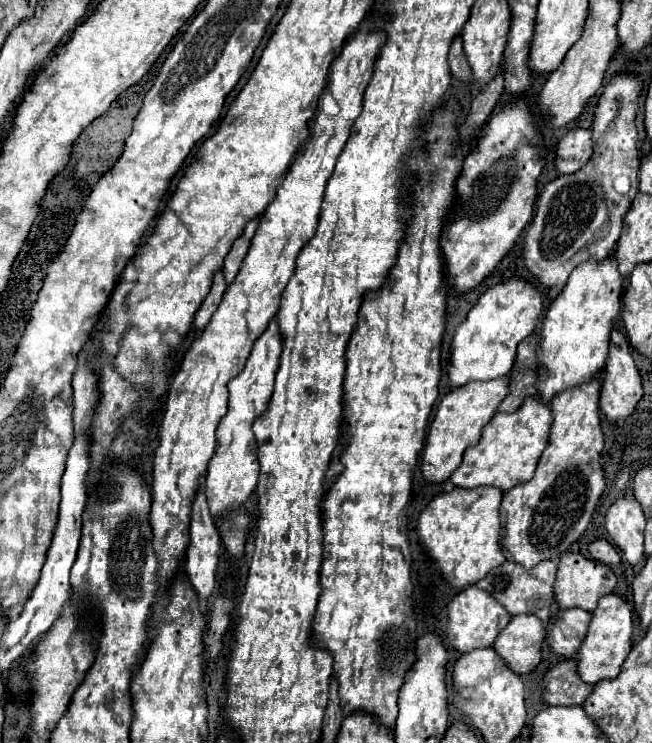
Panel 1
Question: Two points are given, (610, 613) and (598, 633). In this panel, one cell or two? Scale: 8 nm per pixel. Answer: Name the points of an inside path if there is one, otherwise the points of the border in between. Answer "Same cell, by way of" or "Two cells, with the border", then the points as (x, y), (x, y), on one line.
Same cell, by way of (603, 622)

